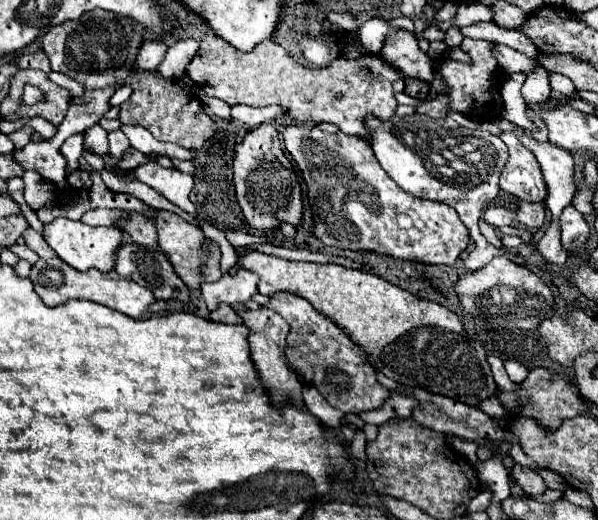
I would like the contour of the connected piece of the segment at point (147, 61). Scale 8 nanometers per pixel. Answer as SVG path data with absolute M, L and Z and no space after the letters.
M145 41L139 47L139 55L135 59L135 69L155 71L157 65L161 63L165 51L167 51L167 45L163 41Z

